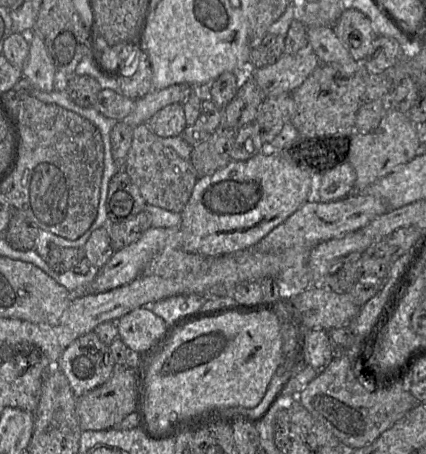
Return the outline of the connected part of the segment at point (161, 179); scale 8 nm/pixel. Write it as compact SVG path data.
M147 123L133 128L133 137L128 151L125 172L138 187L147 204L172 212L181 212L188 202L198 174L190 161L180 157L172 148L161 142L161 137L154 134Z

